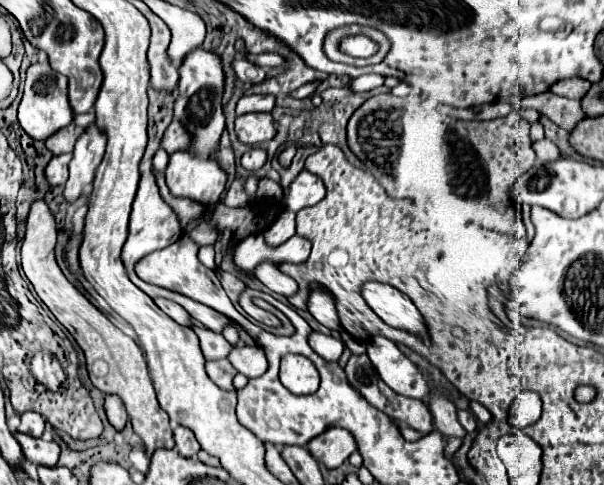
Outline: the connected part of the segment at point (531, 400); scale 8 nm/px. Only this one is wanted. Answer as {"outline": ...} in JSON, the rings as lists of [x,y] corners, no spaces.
{"outline":[[[522,391],[518,395],[518,399],[514,401],[512,409],[510,409],[510,421],[518,427],[518,429],[524,429],[526,425],[534,423],[536,417],[540,415],[542,411],[542,401],[536,393],[530,393],[530,391]]]}

